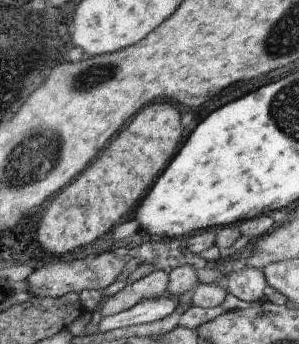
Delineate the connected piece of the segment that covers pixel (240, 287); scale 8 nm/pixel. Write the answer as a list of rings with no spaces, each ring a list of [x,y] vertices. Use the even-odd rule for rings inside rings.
[[[244,267],[237,272],[228,272],[226,292],[245,302],[259,302],[267,286],[262,272],[257,268]]]

